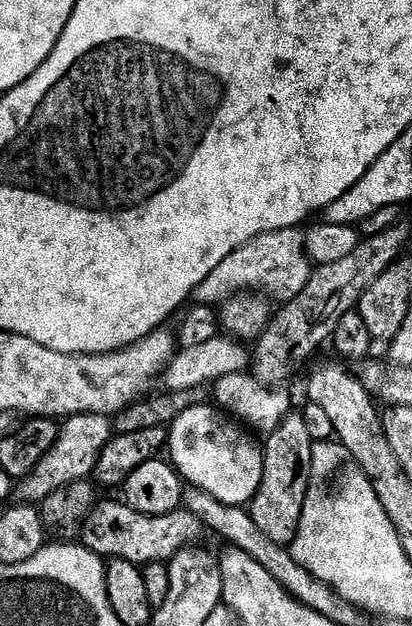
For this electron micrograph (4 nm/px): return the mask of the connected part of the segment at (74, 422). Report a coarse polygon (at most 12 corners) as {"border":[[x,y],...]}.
{"border":[[79,413],[18,485],[24,503],[92,477],[112,440],[107,416]]}

